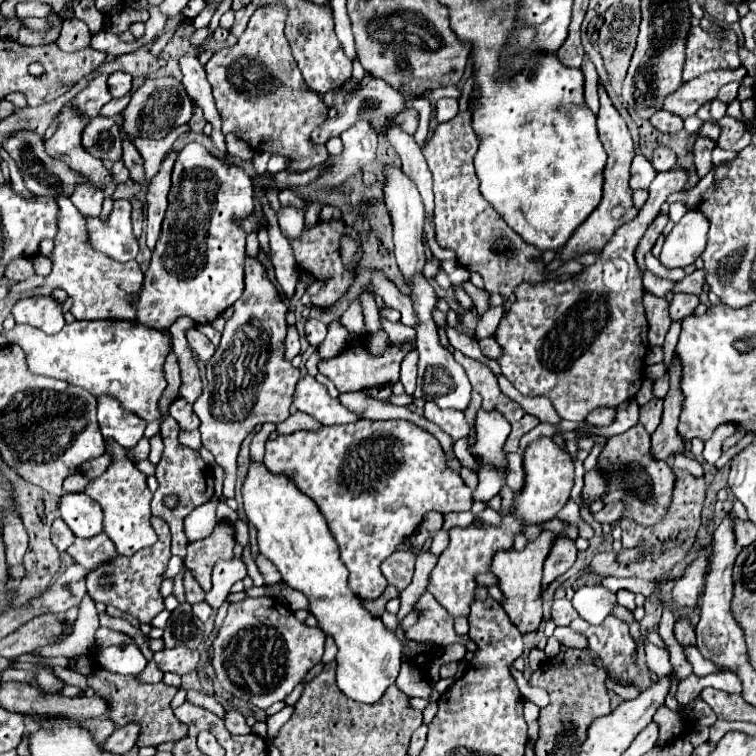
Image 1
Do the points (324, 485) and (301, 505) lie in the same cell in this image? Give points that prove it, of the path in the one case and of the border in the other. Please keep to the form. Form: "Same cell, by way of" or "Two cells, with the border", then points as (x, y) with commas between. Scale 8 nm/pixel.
Two cells, with the border (264, 466), (272, 474), (288, 476), (301, 493), (308, 495), (316, 503), (320, 512), (324, 515), (332, 534), (335, 536), (338, 546)

